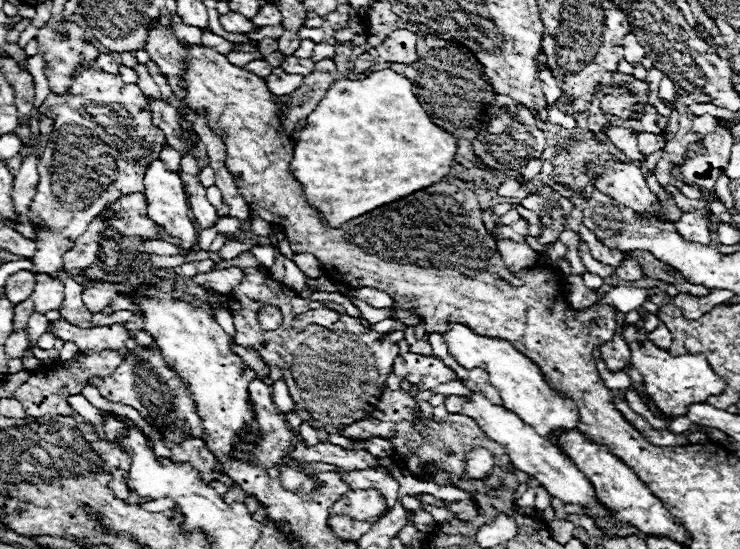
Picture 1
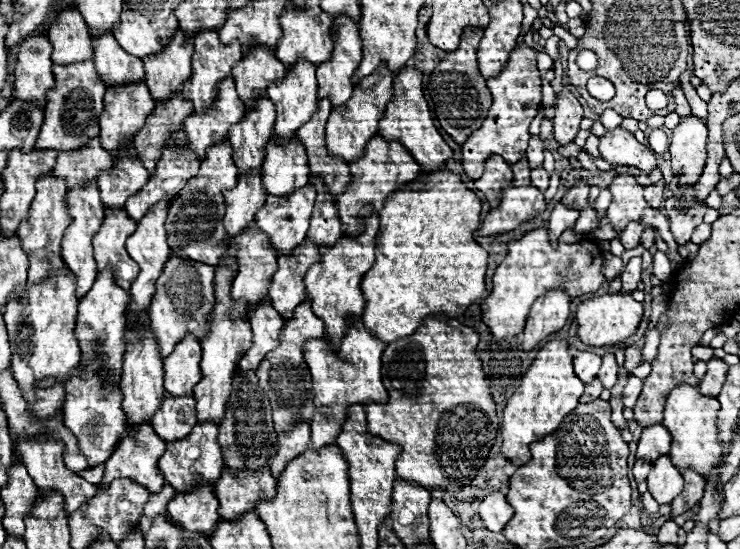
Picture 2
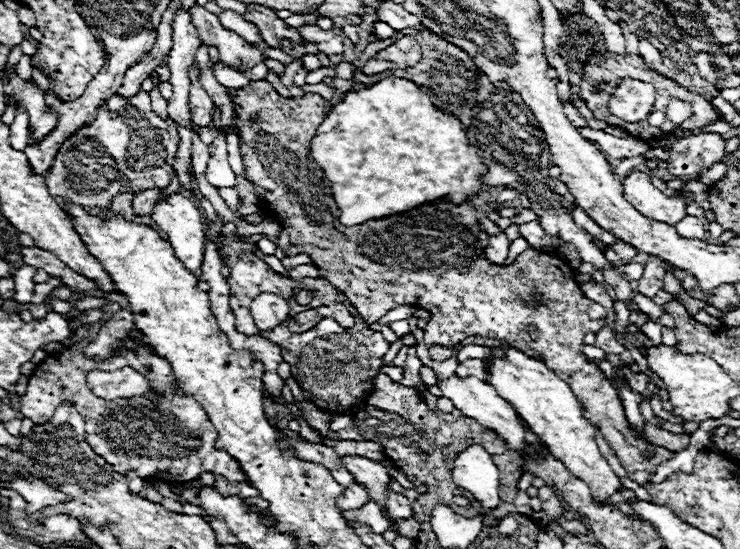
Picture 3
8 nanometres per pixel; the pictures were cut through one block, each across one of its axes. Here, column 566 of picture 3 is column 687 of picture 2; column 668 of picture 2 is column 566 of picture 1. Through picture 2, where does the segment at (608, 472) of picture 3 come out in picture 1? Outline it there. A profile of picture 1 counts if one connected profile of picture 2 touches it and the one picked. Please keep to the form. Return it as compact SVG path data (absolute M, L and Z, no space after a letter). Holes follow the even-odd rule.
M452 324L450 332L444 334L444 340L448 344L450 356L458 364L462 364L464 368L484 368L490 376L490 384L498 390L504 406L516 412L526 424L536 428L536 432L540 432L542 436L554 438L554 432L574 430L578 426L576 404L566 394L552 390L544 380L542 370L532 360L528 360L528 356L524 356L512 344L508 344L508 340L478 336L462 324Z

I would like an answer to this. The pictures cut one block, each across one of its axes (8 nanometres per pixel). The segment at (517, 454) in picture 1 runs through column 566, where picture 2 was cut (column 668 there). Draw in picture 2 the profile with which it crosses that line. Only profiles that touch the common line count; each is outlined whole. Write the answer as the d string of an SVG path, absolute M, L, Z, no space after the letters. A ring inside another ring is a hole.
M660 456L660 460L652 464L652 470L646 482L648 482L648 492L658 504L670 504L674 496L682 492L682 486L684 486L682 474L674 468L668 456Z

